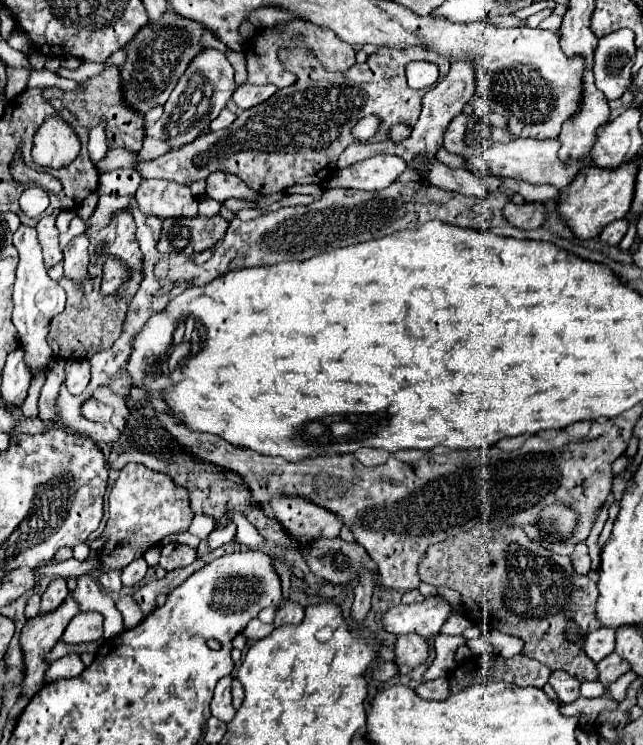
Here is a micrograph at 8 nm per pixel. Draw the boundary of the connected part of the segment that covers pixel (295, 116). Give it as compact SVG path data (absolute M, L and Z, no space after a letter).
M382 47L382 49L378 49L378 55L372 55L364 65L356 63L350 71L344 71L344 73L330 73L330 71L324 71L322 67L312 69L312 55L310 53L282 51L284 67L298 75L298 81L294 85L290 85L288 89L276 91L268 101L264 101L260 105L242 111L238 115L238 119L228 129L206 133L206 135L198 137L194 143L188 143L186 147L168 151L166 155L162 155L154 161L140 163L136 169L140 171L140 175L144 179L168 179L168 181L176 181L180 185L190 185L198 179L206 179L214 171L224 171L224 173L232 173L232 175L240 177L252 191L258 191L262 195L280 193L282 189L296 185L296 183L316 183L316 185L324 183L336 171L336 161L338 161L340 153L350 143L356 143L356 139L352 137L352 127L362 117L376 115L380 119L378 133L370 139L370 143L388 139L386 131L390 125L396 125L396 123L406 123L408 127L416 125L418 107L420 107L422 95L428 89L416 91L416 89L410 89L406 83L406 65L415 60L436 63L438 71L440 71L438 79L444 79L448 75L450 63L446 63L446 59L438 59L438 55L434 55L434 51L418 51L418 47L414 47L414 51L398 51L398 49Z

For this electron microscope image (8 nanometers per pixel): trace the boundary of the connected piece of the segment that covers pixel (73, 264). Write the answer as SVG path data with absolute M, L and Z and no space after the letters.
M86 233L74 237L66 247L64 247L64 275L80 283L82 291L90 291L90 279L86 275L88 267L88 237Z

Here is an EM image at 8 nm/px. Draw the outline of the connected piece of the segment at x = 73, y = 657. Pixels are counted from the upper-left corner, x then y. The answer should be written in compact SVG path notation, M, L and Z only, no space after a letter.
M68 653L66 657L56 659L48 667L48 671L44 673L44 681L54 683L54 681L60 681L60 679L72 679L72 677L78 677L82 671L84 669L82 669L80 655L78 653Z

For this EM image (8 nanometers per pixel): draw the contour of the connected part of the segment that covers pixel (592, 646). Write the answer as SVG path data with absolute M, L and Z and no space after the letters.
M600 627L596 631L592 631L586 641L584 641L584 651L586 655L598 663L600 659L604 659L606 655L610 655L614 651L614 633L616 631L610 631L606 627Z

